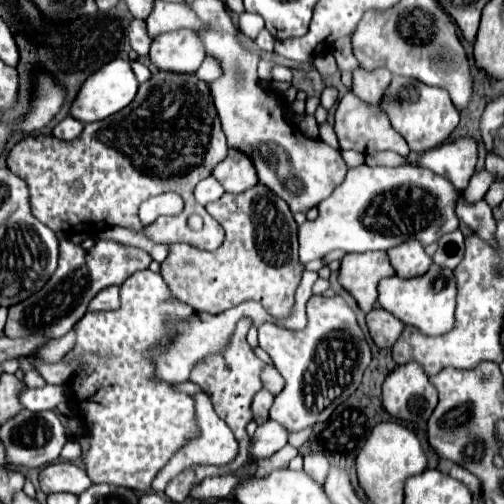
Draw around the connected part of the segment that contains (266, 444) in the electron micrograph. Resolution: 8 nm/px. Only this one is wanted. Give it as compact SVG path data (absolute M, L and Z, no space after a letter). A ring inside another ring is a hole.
M274 420L264 422L262 426L258 426L254 440L252 440L254 458L260 460L260 458L266 458L266 456L278 452L280 448L284 448L288 444L288 436L290 436L290 432L284 426L280 426L280 422L274 422Z

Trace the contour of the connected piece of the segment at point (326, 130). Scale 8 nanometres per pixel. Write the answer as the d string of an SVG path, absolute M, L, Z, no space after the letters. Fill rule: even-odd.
M324 124L324 126L320 126L320 138L328 144L328 146L332 146L334 150L340 150L340 144L338 144L338 138L336 138L336 134L334 134L334 128L330 126L330 124Z

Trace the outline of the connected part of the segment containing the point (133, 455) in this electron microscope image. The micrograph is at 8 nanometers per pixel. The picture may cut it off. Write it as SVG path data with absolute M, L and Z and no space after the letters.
M152 270L134 272L120 286L122 306L118 312L86 312L86 316L76 324L76 342L74 348L64 358L78 358L80 366L72 374L66 384L68 402L74 410L74 400L78 406L78 414L86 424L86 434L90 438L90 446L82 456L84 468L94 484L110 482L118 486L130 486L138 492L150 492L152 480L156 474L170 462L170 458L186 446L186 442L198 438L200 428L194 412L194 398L190 394L178 392L174 384L156 378L156 364L152 350L158 346L168 346L176 332L170 328L170 320L186 320L194 314L194 308L186 302L174 298L166 282L160 274Z

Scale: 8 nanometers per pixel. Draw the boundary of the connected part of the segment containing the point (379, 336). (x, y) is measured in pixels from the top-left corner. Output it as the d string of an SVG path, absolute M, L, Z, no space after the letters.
M384 308L370 310L366 314L366 322L370 328L372 340L378 348L392 348L404 330L404 324Z

